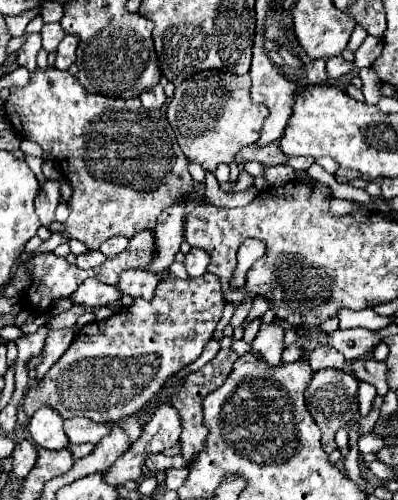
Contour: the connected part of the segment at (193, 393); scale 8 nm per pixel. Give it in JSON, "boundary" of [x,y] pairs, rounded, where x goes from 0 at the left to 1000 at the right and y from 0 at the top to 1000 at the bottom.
{"boundary":[[[563,696],[553,700],[538,720],[528,720],[518,732],[508,732],[497,744],[482,744],[467,764],[462,764],[462,776],[432,796],[432,812],[452,824],[452,836],[457,836],[457,872],[452,872],[452,884],[457,884],[457,912],[467,916],[467,932],[477,932],[492,916],[492,908],[513,896],[513,880],[523,872],[523,860],[513,856],[508,848],[508,796],[538,780],[548,780],[568,756],[578,752],[583,744],[583,728],[598,720],[598,708],[583,700],[583,696]]]}

